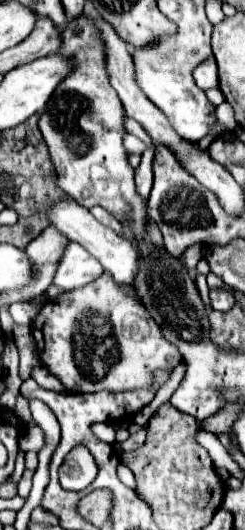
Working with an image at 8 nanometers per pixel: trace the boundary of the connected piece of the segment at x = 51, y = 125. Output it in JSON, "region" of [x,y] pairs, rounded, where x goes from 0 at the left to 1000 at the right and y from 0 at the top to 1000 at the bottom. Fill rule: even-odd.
{"region":[[[351,30],[278,42],[245,64],[245,102],[294,109],[302,128],[278,147],[237,158],[155,226],[155,242],[237,332],[229,351],[310,381],[335,381],[335,389],[416,389],[482,415],[498,415],[506,404],[531,404],[555,453],[571,453],[588,449],[596,396],[580,374],[555,366],[547,321],[531,317],[522,291],[498,275],[498,257],[514,253],[498,238],[506,208],[473,170],[457,170],[433,147],[416,87],[400,87],[384,49],[351,42]]]}

